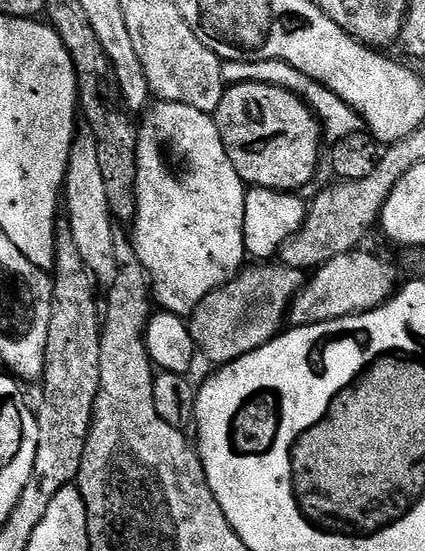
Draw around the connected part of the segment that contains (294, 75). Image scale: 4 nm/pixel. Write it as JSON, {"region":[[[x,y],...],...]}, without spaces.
{"region":[[[230,61],[222,62],[222,77],[225,84],[233,83],[261,83],[262,85],[274,85],[278,89],[286,89],[297,95],[319,119],[322,128],[322,139],[325,144],[337,143],[350,133],[361,130],[362,120],[352,107],[346,105],[338,93],[326,89],[318,81],[306,77],[306,73],[298,73],[294,65],[286,65],[286,61]]]}

